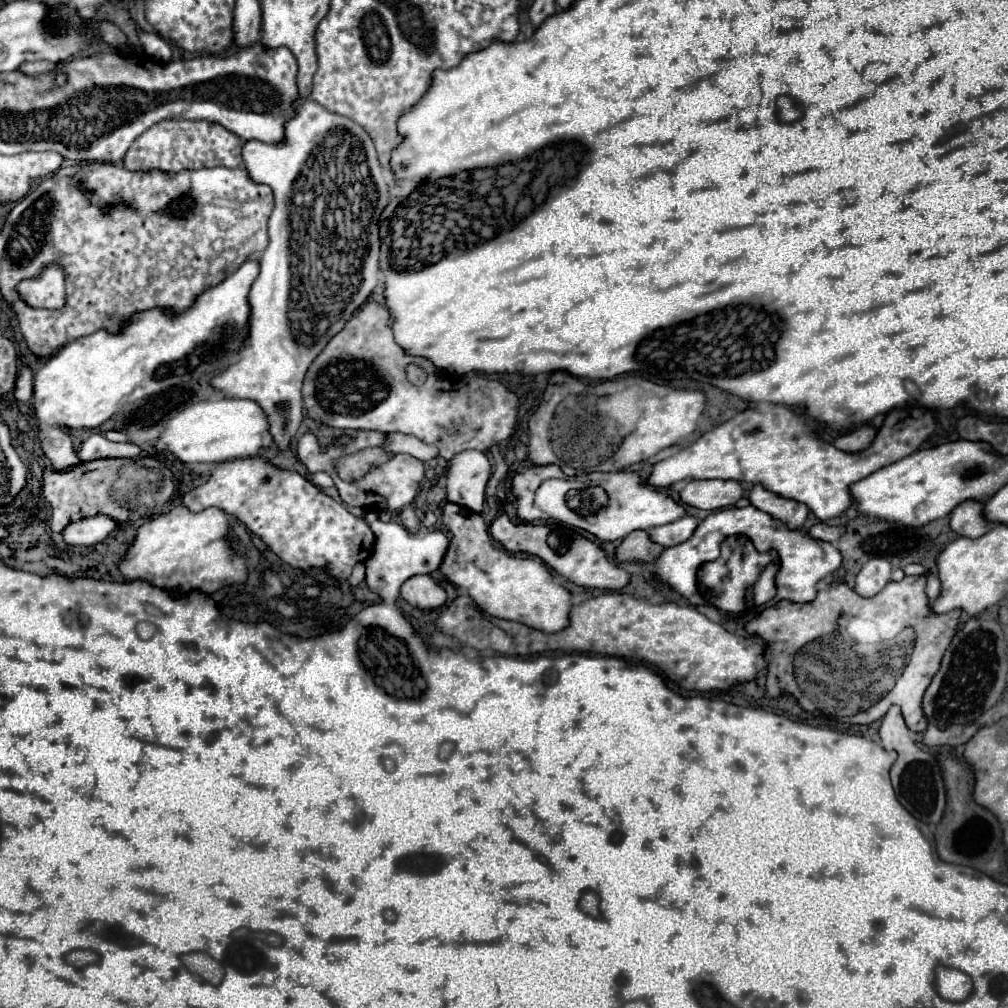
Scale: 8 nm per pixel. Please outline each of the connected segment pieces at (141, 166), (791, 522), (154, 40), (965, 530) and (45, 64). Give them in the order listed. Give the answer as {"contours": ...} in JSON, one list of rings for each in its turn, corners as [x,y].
{"contours":[[[[161,120],[131,144],[131,148],[123,158],[123,168],[131,172],[151,172],[151,170],[181,172],[181,170],[199,170],[199,168],[213,168],[213,166],[237,168],[243,164],[241,144],[245,144],[243,138],[229,132],[217,122]]],[[[755,484],[751,488],[749,500],[755,508],[785,522],[789,528],[801,528],[809,514],[809,508],[805,508],[805,504],[797,504],[797,500],[785,500],[785,496],[777,496],[775,492],[761,488],[761,484]]],[[[139,32],[139,38],[141,38],[141,44],[143,44],[145,54],[147,54],[151,60],[157,60],[157,62],[161,62],[161,64],[171,62],[171,56],[173,56],[171,46],[169,46],[165,40],[161,40],[157,34]]],[[[965,500],[963,504],[959,504],[951,512],[953,532],[957,532],[959,536],[967,536],[967,538],[983,536],[993,526],[993,522],[989,522],[985,518],[983,508],[985,508],[985,504],[979,500]]],[[[37,60],[37,62],[25,62],[19,66],[19,72],[25,76],[41,76],[45,72],[53,72],[57,70],[57,62],[49,62],[49,60]]]]}

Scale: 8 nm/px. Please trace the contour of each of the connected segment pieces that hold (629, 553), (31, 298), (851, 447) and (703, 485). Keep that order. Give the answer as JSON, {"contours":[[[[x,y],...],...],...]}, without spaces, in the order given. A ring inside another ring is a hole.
{"contours":[[[[637,530],[631,532],[627,538],[617,548],[617,560],[619,562],[631,562],[631,560],[641,560],[641,562],[651,562],[657,556],[661,556],[665,548],[657,542],[653,542],[647,534],[647,530]]],[[[59,264],[43,268],[41,276],[23,280],[17,286],[19,296],[33,308],[63,308],[65,306],[65,274]]],[[[861,424],[861,426],[857,426],[857,428],[849,430],[849,432],[839,434],[839,436],[833,440],[833,444],[835,444],[839,450],[845,450],[845,452],[859,452],[859,450],[867,448],[867,446],[873,442],[875,434],[877,434],[875,426],[871,426],[871,424]]],[[[689,480],[681,490],[681,502],[703,510],[733,506],[743,496],[743,484],[737,480]]]]}

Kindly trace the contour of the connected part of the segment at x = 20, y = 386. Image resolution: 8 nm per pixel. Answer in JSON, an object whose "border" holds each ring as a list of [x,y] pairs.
{"border":[[[23,364],[19,370],[19,378],[15,382],[13,396],[19,402],[29,402],[33,396],[33,370],[27,364]]]}

